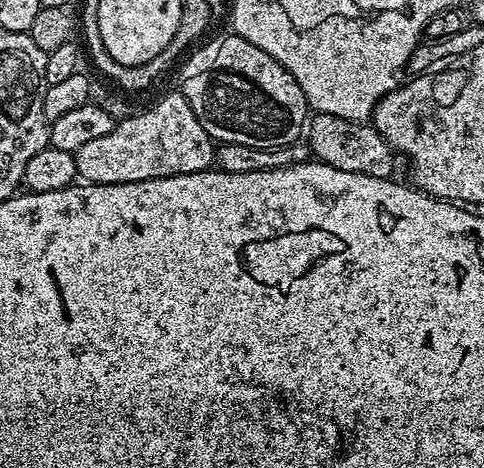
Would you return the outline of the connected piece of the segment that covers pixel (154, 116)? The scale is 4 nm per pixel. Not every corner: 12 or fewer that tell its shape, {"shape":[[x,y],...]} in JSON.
{"shape":[[184,93],[74,155],[83,183],[207,172],[214,141]]}

